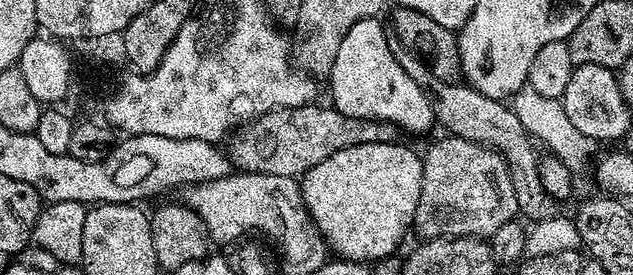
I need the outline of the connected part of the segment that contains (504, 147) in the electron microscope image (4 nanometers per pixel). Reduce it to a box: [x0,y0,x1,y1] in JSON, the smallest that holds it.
[389,36,559,222]

